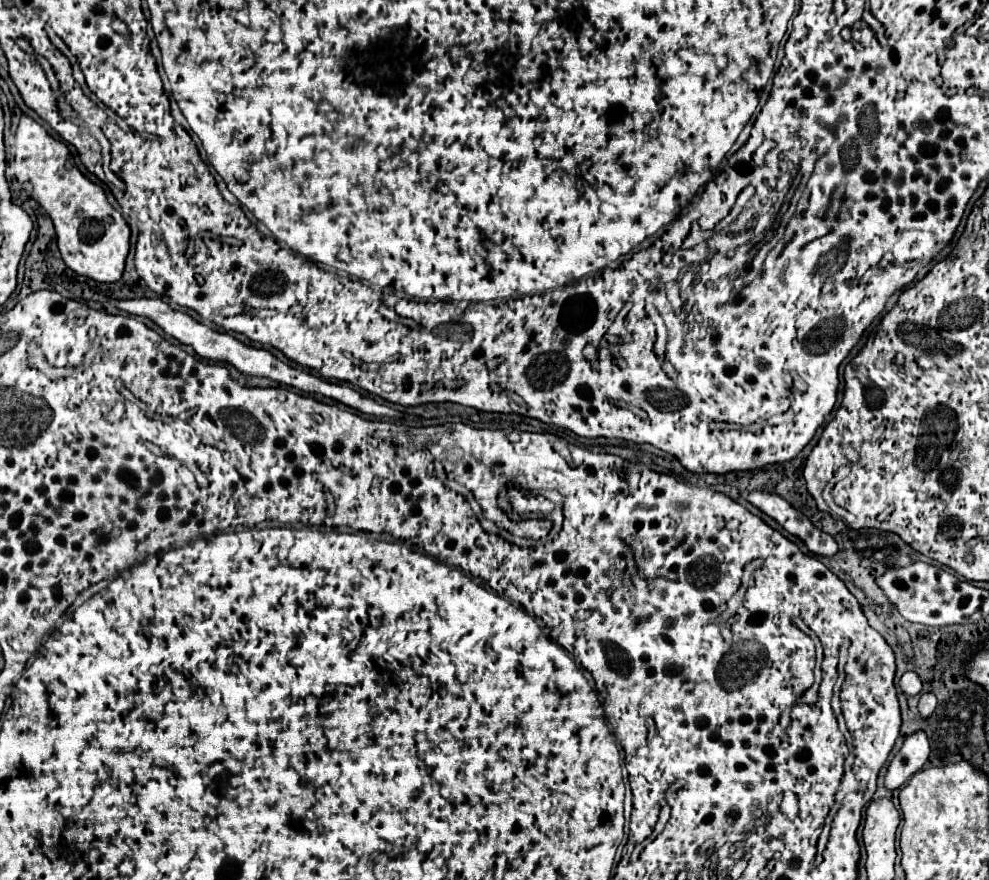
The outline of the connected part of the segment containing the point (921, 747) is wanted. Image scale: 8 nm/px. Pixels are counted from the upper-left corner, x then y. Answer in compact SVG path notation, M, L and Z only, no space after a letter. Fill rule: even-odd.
M916 732L903 743L899 752L892 758L886 772L886 788L902 788L916 772L920 772L929 759L930 743L924 732Z

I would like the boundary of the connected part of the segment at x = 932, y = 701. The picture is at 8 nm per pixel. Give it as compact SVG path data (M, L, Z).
M930 692L922 694L918 710L920 710L922 718L930 718L934 714L934 710L936 710L936 698L934 698L934 694L930 694Z

